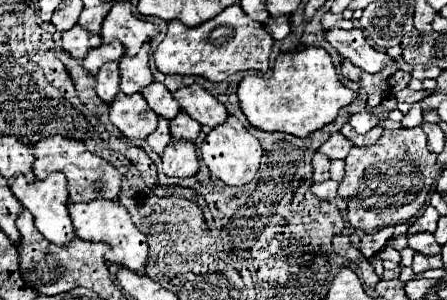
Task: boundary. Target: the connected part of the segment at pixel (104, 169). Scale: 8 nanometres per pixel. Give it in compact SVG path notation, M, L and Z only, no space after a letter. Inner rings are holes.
M60 135L42 139L36 143L34 149L34 157L36 157L36 165L32 169L36 169L36 177L38 179L46 179L52 171L62 171L68 179L68 193L70 193L70 201L72 203L88 203L92 199L118 199L120 195L120 181L122 175L120 171L110 165L106 159L90 153L82 141L74 141L74 139L66 139Z

